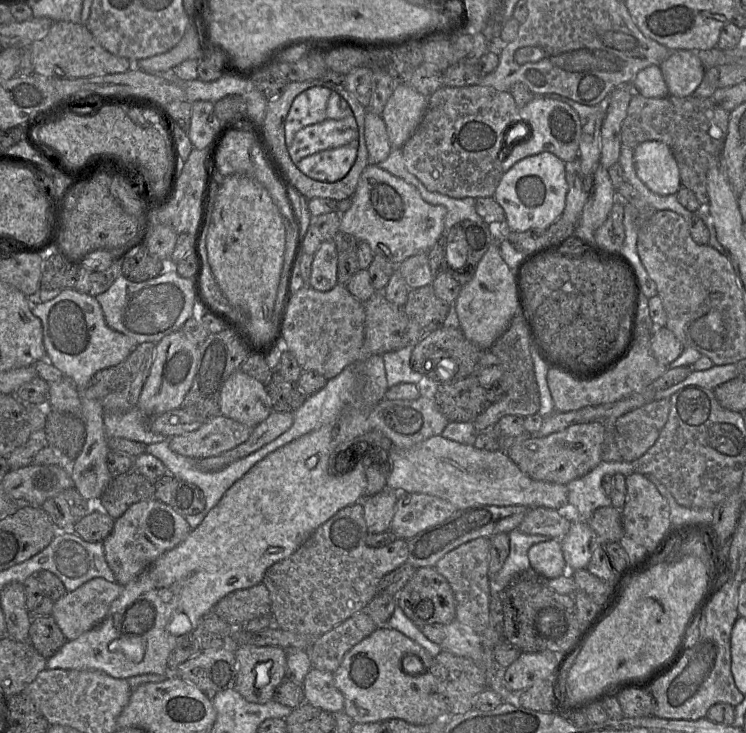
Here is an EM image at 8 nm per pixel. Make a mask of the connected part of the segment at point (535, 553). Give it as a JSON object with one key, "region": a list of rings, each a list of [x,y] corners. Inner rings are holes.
{"region":[[[549,539],[529,548],[530,566],[543,578],[557,578],[567,571],[560,539]]]}

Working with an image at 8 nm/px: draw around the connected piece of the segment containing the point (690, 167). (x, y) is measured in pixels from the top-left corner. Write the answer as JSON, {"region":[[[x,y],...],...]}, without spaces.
{"region":[[[635,92],[622,123],[621,143],[632,149],[645,141],[665,143],[678,164],[681,185],[690,189],[701,205],[708,205],[707,171],[712,162],[719,162],[728,132],[729,113],[711,98],[671,94],[663,98],[647,98]]]}

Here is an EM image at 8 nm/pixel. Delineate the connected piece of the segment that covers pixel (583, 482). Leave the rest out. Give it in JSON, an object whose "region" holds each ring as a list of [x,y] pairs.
{"region":[[[601,461],[589,473],[567,484],[570,511],[566,512],[572,513],[573,519],[589,520],[598,508],[612,506],[602,488],[602,478],[617,473],[628,476],[634,472],[630,462]]]}

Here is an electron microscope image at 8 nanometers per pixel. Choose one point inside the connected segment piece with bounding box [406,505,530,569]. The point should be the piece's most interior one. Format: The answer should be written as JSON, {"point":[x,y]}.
{"point":[425,549]}

